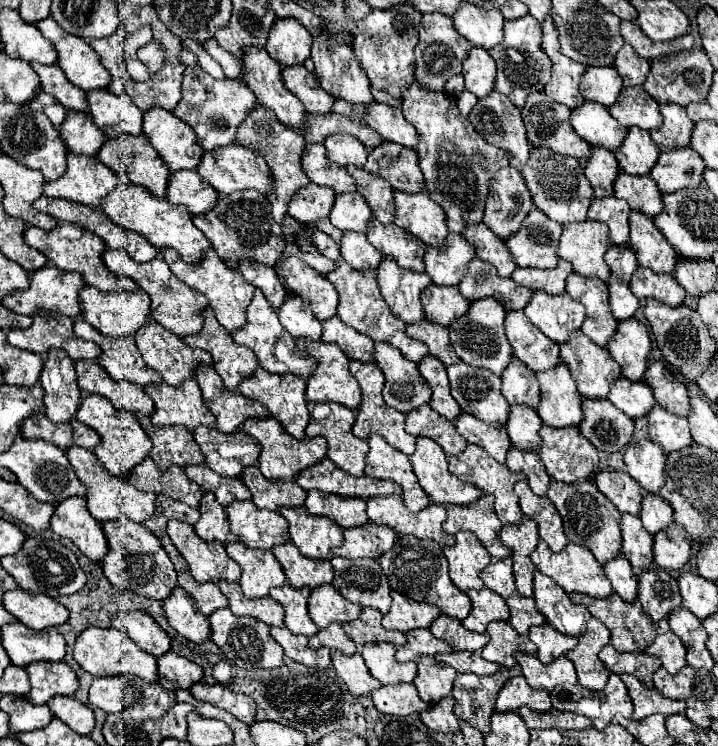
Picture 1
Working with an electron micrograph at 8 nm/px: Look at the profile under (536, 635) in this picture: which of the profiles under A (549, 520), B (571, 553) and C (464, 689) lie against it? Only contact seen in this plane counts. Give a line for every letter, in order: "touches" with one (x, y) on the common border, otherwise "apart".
A: apart
B: apart
C: apart

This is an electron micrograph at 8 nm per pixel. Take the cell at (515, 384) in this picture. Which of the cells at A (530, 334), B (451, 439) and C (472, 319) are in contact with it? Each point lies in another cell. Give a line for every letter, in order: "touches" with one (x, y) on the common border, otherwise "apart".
A: touches (524, 363)
B: apart
C: touches (506, 367)

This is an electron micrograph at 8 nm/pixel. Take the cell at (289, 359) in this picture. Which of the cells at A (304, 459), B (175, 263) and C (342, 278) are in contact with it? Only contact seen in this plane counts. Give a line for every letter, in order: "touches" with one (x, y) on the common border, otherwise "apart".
A: apart
B: touches (245, 314)
C: apart

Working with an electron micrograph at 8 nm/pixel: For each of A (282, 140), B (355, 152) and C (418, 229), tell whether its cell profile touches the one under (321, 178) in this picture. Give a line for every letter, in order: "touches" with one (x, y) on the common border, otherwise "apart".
A: touches (301, 163)
B: touches (330, 159)
C: apart

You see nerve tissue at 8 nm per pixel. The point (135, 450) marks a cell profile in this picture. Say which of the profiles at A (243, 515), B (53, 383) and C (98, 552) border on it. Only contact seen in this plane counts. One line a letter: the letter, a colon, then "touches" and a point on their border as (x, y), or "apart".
A: apart
B: touches (78, 406)
C: apart

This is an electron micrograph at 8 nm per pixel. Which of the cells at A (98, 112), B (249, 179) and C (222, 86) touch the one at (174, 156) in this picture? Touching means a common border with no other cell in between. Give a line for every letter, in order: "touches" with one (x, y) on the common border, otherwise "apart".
A: touches (142, 123)
B: touches (199, 160)
C: touches (191, 127)

